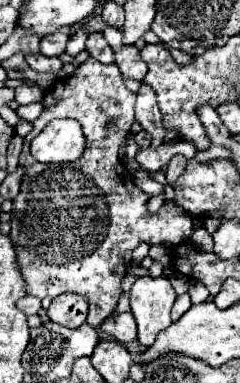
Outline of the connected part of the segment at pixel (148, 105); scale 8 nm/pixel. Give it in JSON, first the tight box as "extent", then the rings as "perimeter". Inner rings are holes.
{"extent":[135,83,165,147],"perimeter":[[[145,83],[141,85],[137,93],[137,103],[135,103],[135,119],[141,123],[145,131],[151,133],[151,147],[159,147],[163,143],[165,131],[161,123],[161,111],[155,101],[155,91],[149,89]]]}

